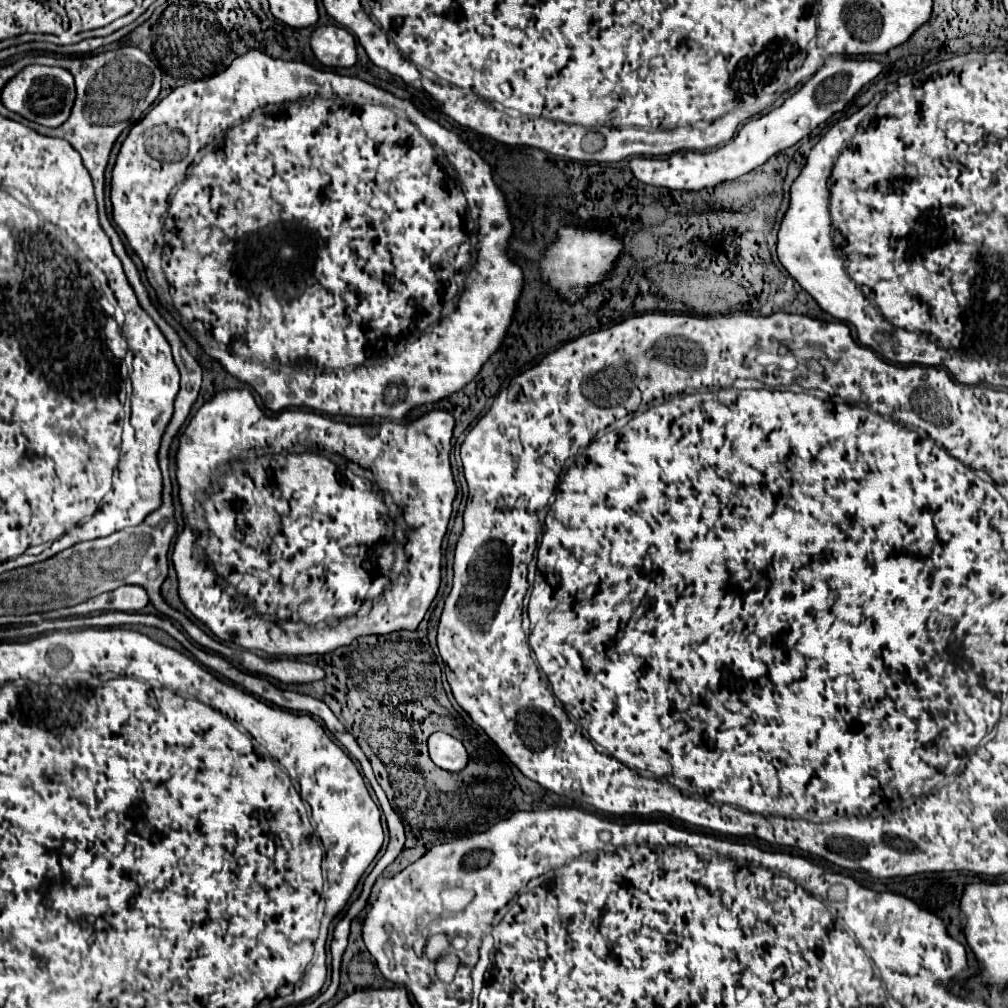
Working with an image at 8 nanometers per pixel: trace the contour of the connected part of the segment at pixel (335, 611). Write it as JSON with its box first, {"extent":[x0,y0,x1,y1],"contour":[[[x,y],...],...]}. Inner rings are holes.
{"extent":[173,388,457,656],"contour":[[[243,388],[243,390],[223,390],[223,392],[219,392],[219,394],[215,394],[215,398],[211,398],[211,400],[209,400],[209,402],[207,402],[207,404],[203,404],[203,406],[201,406],[201,408],[199,408],[199,410],[197,410],[197,414],[195,414],[195,416],[193,416],[193,418],[191,418],[191,422],[189,422],[189,426],[187,426],[187,428],[185,428],[185,432],[183,432],[183,434],[181,434],[181,438],[179,438],[179,442],[181,442],[181,444],[179,444],[179,452],[177,452],[177,480],[179,480],[179,486],[181,486],[181,492],[179,492],[179,498],[181,498],[181,504],[183,504],[183,510],[185,510],[185,514],[187,514],[187,523],[186,523],[186,517],[185,517],[185,525],[191,525],[191,526],[185,526],[185,530],[183,530],[183,532],[181,532],[181,534],[179,534],[179,538],[177,538],[177,542],[175,542],[175,550],[173,550],[173,564],[175,564],[175,570],[177,570],[177,576],[179,576],[179,596],[181,596],[181,600],[183,600],[183,604],[185,604],[185,606],[187,606],[187,610],[191,610],[191,612],[193,612],[193,616],[195,616],[195,618],[199,618],[199,620],[201,620],[201,622],[203,622],[203,624],[207,624],[207,626],[209,626],[209,628],[211,628],[211,632],[213,632],[213,634],[215,634],[215,636],[217,636],[217,638],[219,638],[219,640],[221,640],[221,642],[233,642],[233,644],[237,644],[237,646],[241,646],[241,648],[245,648],[245,650],[263,650],[263,652],[267,652],[267,654],[269,654],[269,656],[299,656],[299,654],[327,654],[327,652],[333,652],[333,650],[335,650],[335,648],[339,648],[339,646],[345,646],[345,644],[349,644],[349,642],[351,642],[351,640],[355,640],[355,638],[359,638],[359,636],[365,636],[365,634],[391,634],[391,632],[397,632],[397,630],[415,630],[415,628],[417,628],[417,626],[419,626],[419,622],[421,622],[421,620],[423,620],[423,616],[425,616],[425,612],[427,612],[427,610],[429,610],[429,606],[431,606],[431,602],[433,602],[433,598],[435,598],[435,594],[437,594],[437,588],[439,588],[439,582],[441,582],[441,542],[443,542],[443,536],[445,536],[445,532],[447,532],[447,524],[449,524],[449,518],[451,518],[451,504],[453,504],[453,500],[455,500],[455,494],[457,494],[457,486],[455,486],[455,480],[453,480],[453,474],[451,474],[451,462],[449,462],[449,452],[451,452],[451,446],[449,446],[449,444],[451,444],[451,436],[453,436],[453,416],[451,416],[451,414],[447,414],[447,412],[441,412],[441,410],[435,410],[435,412],[429,412],[429,414],[425,414],[425,416],[421,416],[421,418],[417,418],[417,420],[407,420],[407,422],[383,422],[383,424],[379,424],[379,422],[373,422],[373,424],[367,424],[367,426],[349,426],[349,424],[343,424],[343,422],[335,422],[335,420],[331,420],[331,418],[329,418],[329,416],[321,416],[321,414],[313,414],[313,412],[303,412],[303,410],[285,410],[285,412],[281,412],[281,414],[279,414],[279,416],[267,416],[267,414],[265,414],[265,412],[263,412],[263,410],[261,410],[261,408],[259,408],[259,406],[257,406],[257,402],[255,402],[255,398],[253,398],[253,394],[251,394],[251,392],[249,392],[249,390],[247,390],[247,388]],[[267,446],[271,446],[271,448],[277,448],[277,450],[279,450],[279,452],[281,452],[281,454],[273,454],[273,456],[267,456],[267,454],[265,454],[265,452],[267,452]],[[297,448],[305,448],[305,452],[303,452],[303,454],[295,454],[295,452],[297,452]],[[325,452],[333,452],[333,454],[341,454],[341,456],[345,456],[345,458],[347,458],[347,460],[351,460],[351,462],[355,462],[355,464],[359,464],[359,466],[361,466],[361,468],[365,468],[365,470],[369,470],[369,472],[371,472],[371,476],[369,476],[369,480],[365,480],[365,478],[357,478],[357,480],[339,480],[339,478],[337,478],[337,466],[335,466],[335,464],[333,464],[333,462],[331,462],[331,460],[329,460],[329,458],[325,458],[325,456],[323,456],[323,454],[325,454]],[[221,464],[223,464],[223,466],[229,466],[229,474],[227,474],[227,478],[225,478],[225,480],[223,480],[223,478],[221,478],[221,480],[219,480],[219,484],[221,484],[221,492],[219,492],[219,494],[215,494],[215,496],[205,496],[205,492],[207,492],[207,490],[209,490],[209,486],[210,486],[210,490],[209,490],[209,492],[210,492],[210,494],[214,494],[214,493],[216,493],[216,482],[213,482],[213,483],[212,483],[212,485],[211,485],[211,474],[213,474],[213,466],[221,466]],[[203,496],[205,496],[205,500],[203,500],[203,506],[205,506],[205,514],[207,514],[207,522],[209,522],[209,526],[207,526],[207,528],[209,528],[209,532],[211,532],[211,536],[217,536],[217,538],[219,538],[219,540],[221,540],[221,544],[219,544],[219,556],[217,556],[217,562],[215,562],[215,564],[213,564],[213,570],[207,570],[207,558],[205,558],[205,556],[195,556],[195,542],[197,542],[197,538],[199,538],[199,534],[201,534],[201,532],[199,532],[199,528],[197,528],[197,526],[195,526],[195,528],[193,528],[193,525],[196,525],[196,524],[197,524],[197,522],[198,522],[198,521],[200,521],[200,520],[204,520],[204,510],[203,510],[203,508],[202,508],[202,506],[201,506],[201,504],[200,504],[200,503],[197,503],[197,504],[196,504],[196,508],[195,508],[195,502],[197,502],[197,500],[201,500],[201,498],[203,498]],[[397,542],[401,542],[401,544],[403,544],[403,548],[405,548],[405,554],[407,554],[407,562],[405,562],[405,574],[401,574],[401,576],[399,576],[399,580],[397,580],[397,582],[393,582],[393,584],[391,584],[391,578],[389,578],[389,566],[391,566],[391,562],[393,562],[393,550],[395,550],[395,546],[397,546]],[[375,598],[379,598],[379,600],[377,600],[377,604],[373,604],[373,608],[371,608],[371,612],[369,612],[369,614],[367,614],[367,616],[355,616],[355,612],[357,612],[357,608],[359,608],[359,606],[361,606],[361,602],[363,602],[363,600],[375,600]]]}

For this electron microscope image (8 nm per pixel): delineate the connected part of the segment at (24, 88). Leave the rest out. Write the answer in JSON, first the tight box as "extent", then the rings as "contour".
{"extent":[1,64,75,126],"contour":[[[37,64],[23,68],[1,92],[1,102],[9,110],[25,116],[27,120],[43,124],[43,126],[59,126],[59,124],[63,124],[69,118],[73,100],[75,100],[73,76],[63,68],[37,66]]]}

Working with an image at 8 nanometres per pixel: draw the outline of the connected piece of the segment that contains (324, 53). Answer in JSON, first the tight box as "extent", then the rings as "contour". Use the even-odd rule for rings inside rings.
{"extent":[311,26,357,68],"contour":[[[319,26],[311,34],[311,48],[323,66],[351,68],[357,60],[355,38],[339,26]]]}

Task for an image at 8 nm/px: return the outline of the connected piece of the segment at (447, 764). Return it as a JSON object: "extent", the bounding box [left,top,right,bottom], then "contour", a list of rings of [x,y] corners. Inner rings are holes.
{"extent":[429,732,469,772],"contour":[[[435,732],[429,736],[429,754],[439,768],[449,772],[463,770],[469,758],[465,746],[445,732]]]}

